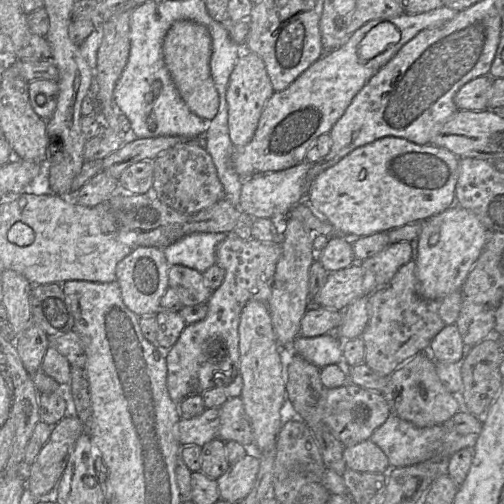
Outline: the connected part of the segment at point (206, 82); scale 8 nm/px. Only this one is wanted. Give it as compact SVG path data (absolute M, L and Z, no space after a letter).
M189 20L176 21L162 46L165 65L188 108L205 121L212 120L219 108L219 95L210 74L211 37L208 29Z

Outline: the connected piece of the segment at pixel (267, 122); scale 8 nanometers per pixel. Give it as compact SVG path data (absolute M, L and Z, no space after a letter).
M442 6L428 12L403 13L365 23L340 47L325 52L287 88L272 94L263 108L251 141L242 148L233 148L231 165L234 171L241 179L248 179L255 174L281 171L305 161L311 144L320 135L331 131L355 95L404 44L420 31L440 26L456 14L457 11Z

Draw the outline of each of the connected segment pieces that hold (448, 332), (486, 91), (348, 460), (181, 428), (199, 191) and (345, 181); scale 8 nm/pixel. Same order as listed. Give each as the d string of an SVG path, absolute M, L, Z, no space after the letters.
M456 324L444 327L432 340L429 353L436 362L461 363L463 340Z
M486 75L464 84L454 97L454 103L458 111L481 111L487 109L494 79L490 75Z
M370 439L345 447L343 458L347 469L359 472L387 474L391 469L385 453Z
M205 408L205 410L191 418L181 418L178 422L178 438L181 446L204 446L218 437L219 408Z
M185 139L153 160L154 176L151 194L168 207L192 215L225 198L223 186L211 156L201 140Z
M388 136L356 148L318 175L309 186L306 202L345 237L388 232L452 207L458 165L459 158L445 148Z

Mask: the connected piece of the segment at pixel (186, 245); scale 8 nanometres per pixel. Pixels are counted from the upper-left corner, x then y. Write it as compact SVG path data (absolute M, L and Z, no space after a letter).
M192 233L163 248L170 266L183 265L203 273L216 264L216 249L230 233Z

